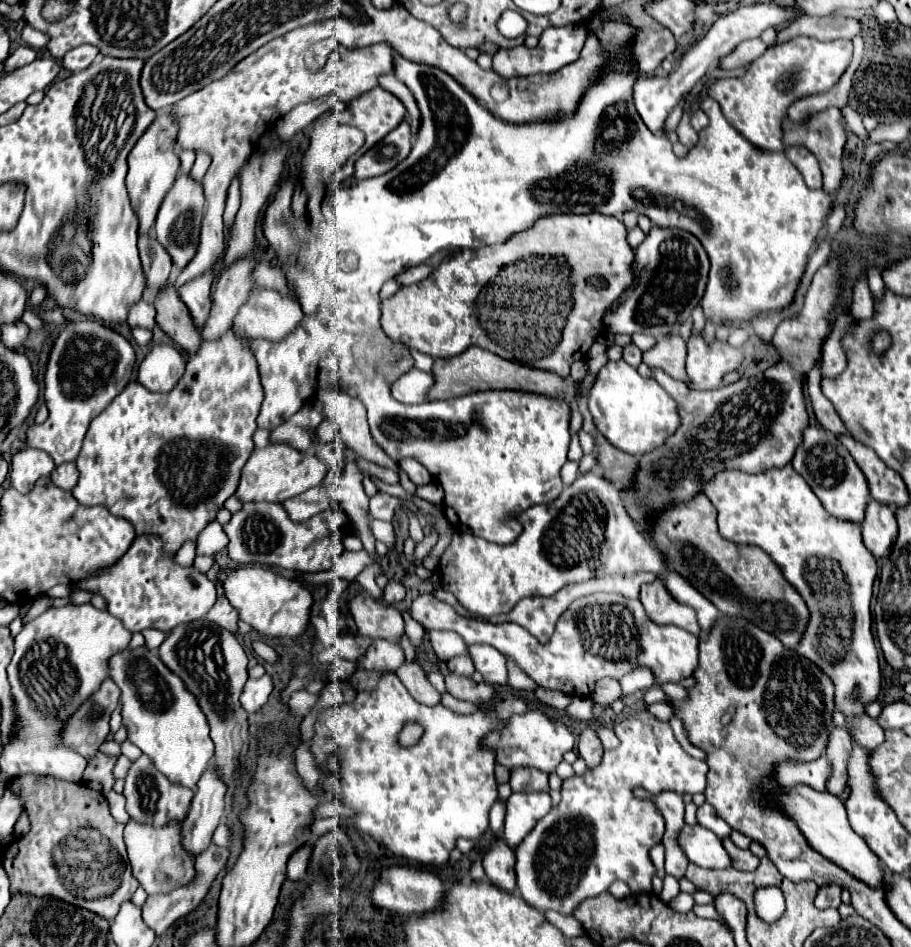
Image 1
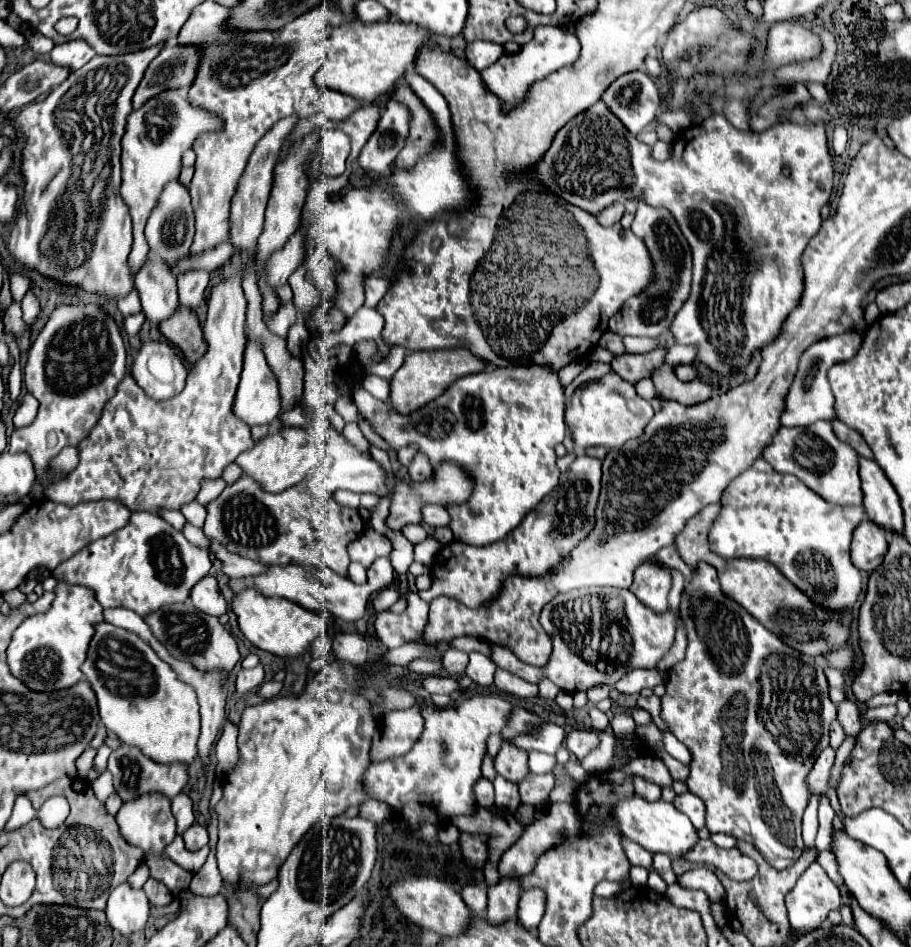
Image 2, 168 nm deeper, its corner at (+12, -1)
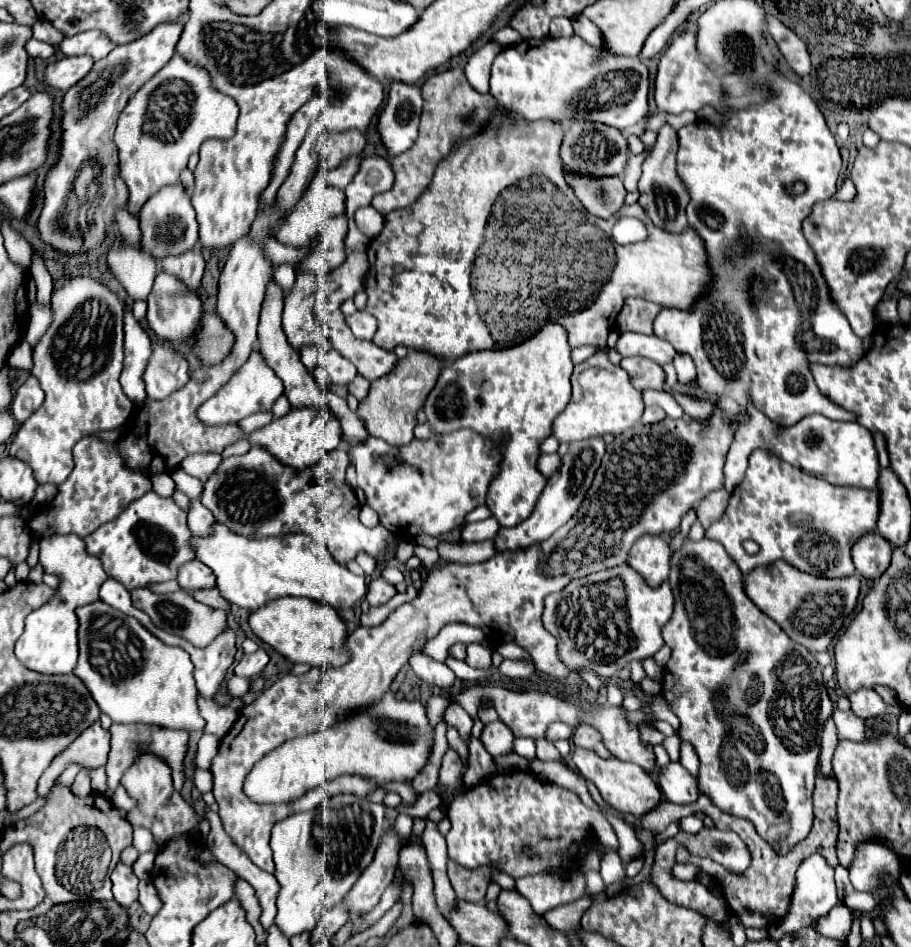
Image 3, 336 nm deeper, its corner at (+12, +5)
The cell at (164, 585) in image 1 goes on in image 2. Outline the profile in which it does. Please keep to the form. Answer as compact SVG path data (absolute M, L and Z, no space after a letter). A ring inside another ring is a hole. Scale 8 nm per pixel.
M133 512L129 524L115 534L99 538L55 568L53 576L69 584L83 584L95 590L103 608L129 608L147 616L165 604L187 602L191 588L211 568L209 552L191 544L161 516Z

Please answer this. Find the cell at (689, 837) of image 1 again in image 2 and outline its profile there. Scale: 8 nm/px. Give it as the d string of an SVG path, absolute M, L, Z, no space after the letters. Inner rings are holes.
M633 794L631 798L619 800L617 806L613 806L613 816L619 824L619 830L629 836L633 842L641 844L649 852L665 852L671 858L677 858L685 852L689 852L697 842L695 826L691 826L691 820L685 814L679 814L671 802L659 800L659 802L647 802L645 798L639 798L639 794Z

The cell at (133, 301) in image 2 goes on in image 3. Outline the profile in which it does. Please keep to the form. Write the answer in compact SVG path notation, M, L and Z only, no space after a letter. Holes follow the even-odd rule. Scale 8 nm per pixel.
M123 242L123 246L113 246L107 262L131 300L147 298L157 272L157 264L151 256L145 256Z

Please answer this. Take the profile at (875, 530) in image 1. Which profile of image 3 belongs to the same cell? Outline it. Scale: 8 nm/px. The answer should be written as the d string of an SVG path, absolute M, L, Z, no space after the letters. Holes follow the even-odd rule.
M865 532L853 546L853 562L861 576L869 580L877 580L891 562L893 544L879 536L877 532Z

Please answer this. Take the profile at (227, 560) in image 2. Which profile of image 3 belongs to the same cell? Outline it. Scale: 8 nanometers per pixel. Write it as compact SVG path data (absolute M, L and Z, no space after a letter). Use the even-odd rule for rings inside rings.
M199 500L191 502L191 510L189 510L189 528L195 536L211 536L215 518L211 516L211 512L207 512L207 508L201 506Z

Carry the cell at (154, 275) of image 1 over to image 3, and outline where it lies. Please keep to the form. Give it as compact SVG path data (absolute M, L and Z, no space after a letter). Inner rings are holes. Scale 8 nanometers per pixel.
M159 270L153 282L153 290L147 298L149 310L147 310L147 322L149 328L165 340L179 340L179 342L191 342L193 334L197 332L199 326L199 316L201 316L201 300L197 298L195 292L191 292L179 278Z

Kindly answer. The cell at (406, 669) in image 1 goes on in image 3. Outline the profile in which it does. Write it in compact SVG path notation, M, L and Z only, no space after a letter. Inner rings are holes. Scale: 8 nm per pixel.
M469 644L467 646L467 658L465 658L465 662L471 668L489 670L491 668L491 648L487 648L483 644Z

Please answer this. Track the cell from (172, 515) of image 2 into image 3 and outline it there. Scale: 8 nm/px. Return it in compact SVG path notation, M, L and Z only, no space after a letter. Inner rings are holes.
M169 474L155 476L155 480L151 480L151 482L153 482L153 492L155 492L155 494L159 494L159 496L163 496L163 498L173 496L173 492L175 492L175 482L171 480Z

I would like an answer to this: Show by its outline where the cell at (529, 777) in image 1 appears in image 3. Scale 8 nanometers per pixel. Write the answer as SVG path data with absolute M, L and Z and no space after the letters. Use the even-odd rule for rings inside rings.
M499 720L487 724L485 730L483 730L483 736L481 736L481 742L483 742L485 750L493 758L513 754L513 740L515 740L513 732Z

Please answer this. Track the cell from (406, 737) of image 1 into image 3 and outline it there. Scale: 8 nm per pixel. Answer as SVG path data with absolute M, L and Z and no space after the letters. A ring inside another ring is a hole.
M387 692L383 700L363 712L357 712L355 716L349 716L343 724L337 728L327 728L327 732L333 734L335 744L339 744L339 764L329 764L331 778L343 776L343 774L363 774L377 782L389 782L389 780L407 780L411 782L415 774L425 766L429 760L431 748L433 748L433 730L427 722L425 706L419 700L395 700L393 692Z

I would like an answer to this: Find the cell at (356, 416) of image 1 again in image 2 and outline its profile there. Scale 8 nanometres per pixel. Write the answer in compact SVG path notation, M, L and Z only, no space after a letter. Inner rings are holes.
M341 398L337 400L337 412L345 418L345 422L351 422L351 420L357 420L357 406L353 404L351 398Z

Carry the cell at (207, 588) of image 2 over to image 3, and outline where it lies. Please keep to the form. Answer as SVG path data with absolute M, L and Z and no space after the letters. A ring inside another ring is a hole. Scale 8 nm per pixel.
M193 560L179 570L179 586L183 590L207 590L215 588L215 574L201 560Z

